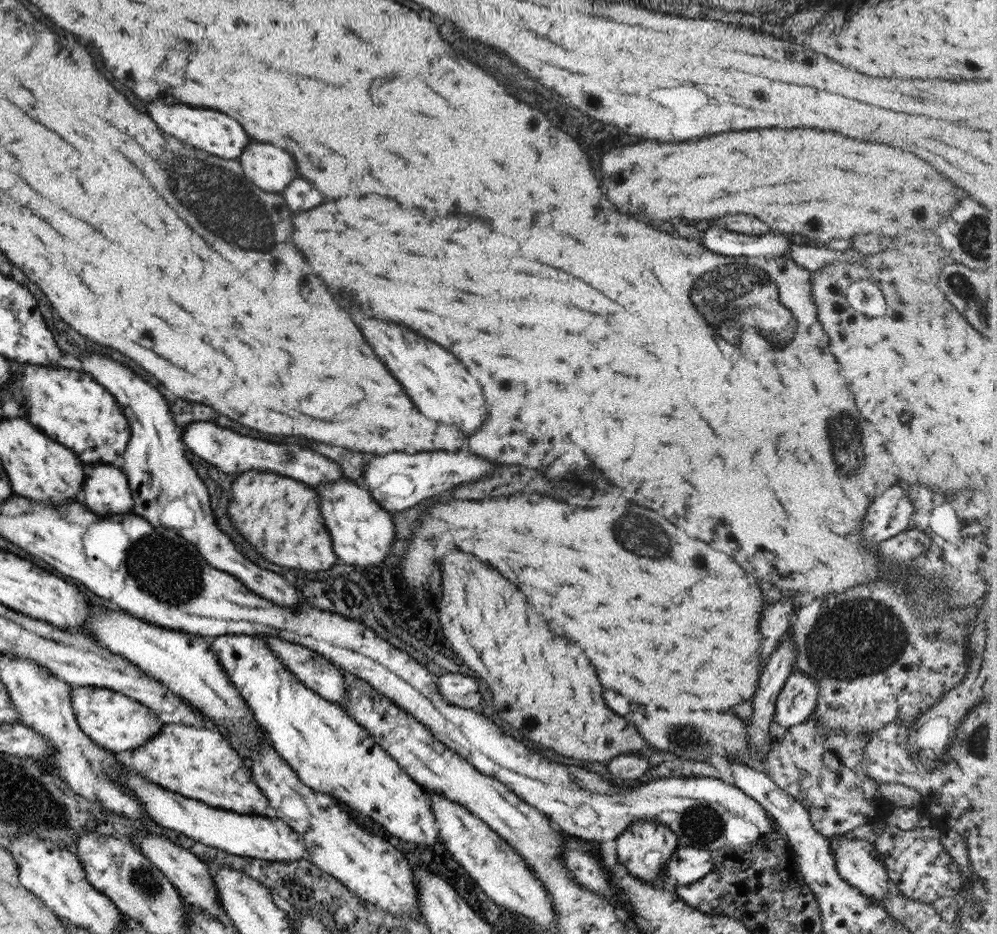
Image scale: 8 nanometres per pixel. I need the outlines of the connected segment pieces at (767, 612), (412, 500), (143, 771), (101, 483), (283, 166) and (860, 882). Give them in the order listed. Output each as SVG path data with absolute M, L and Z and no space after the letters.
M789 600L765 606L765 610L761 614L761 620L759 620L761 660L769 658L769 654L773 652L775 642L779 640L782 634L789 633L789 630L791 630L793 614L791 611Z
M465 448L451 452L385 454L385 456L373 458L371 464L365 466L363 478L359 478L356 483L365 488L369 496L378 502L383 510L393 512L397 508L401 512L403 508L419 504L423 498L435 496L457 484L482 480L492 470L494 470L494 464L491 461L470 453Z
M181 724L163 725L153 738L146 740L139 748L131 751L131 764L149 782L161 788L176 792L185 798L198 800L211 808L228 810L237 814L263 815L270 813L265 795L252 781L248 763L234 751L233 745L217 730L188 727Z
M115 463L86 465L80 501L93 514L102 516L129 513L133 506L127 479Z
M249 144L239 156L243 174L268 193L277 193L297 176L293 158L269 144Z
M841 835L831 836L827 842L841 880L883 906L882 900L889 894L888 876L873 844Z

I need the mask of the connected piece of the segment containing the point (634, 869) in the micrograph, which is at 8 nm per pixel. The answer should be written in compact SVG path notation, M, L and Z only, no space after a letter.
M640 820L625 827L621 836L615 838L616 860L626 868L629 874L643 882L665 887L664 872L661 870L677 845L675 834L666 826Z

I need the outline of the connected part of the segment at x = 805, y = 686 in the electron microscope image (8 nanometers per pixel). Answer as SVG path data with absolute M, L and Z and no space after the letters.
M792 671L774 703L774 720L785 728L805 722L817 701L817 684L809 675Z

